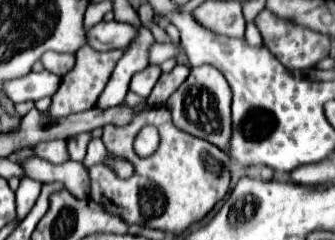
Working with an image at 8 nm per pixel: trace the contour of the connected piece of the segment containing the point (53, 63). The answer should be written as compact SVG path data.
M48 51L44 57L42 57L42 63L44 63L44 69L62 77L68 73L68 69L74 67L74 61L76 57L74 55L60 55L60 53L52 53Z

